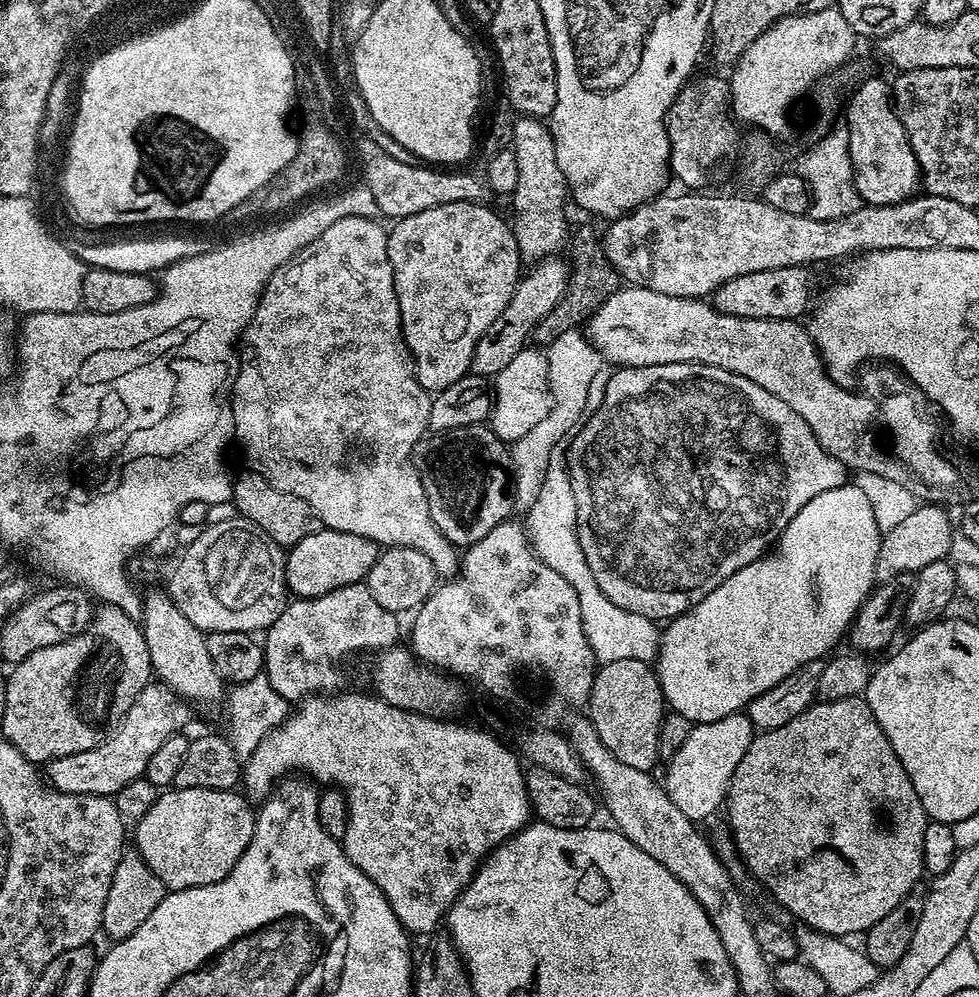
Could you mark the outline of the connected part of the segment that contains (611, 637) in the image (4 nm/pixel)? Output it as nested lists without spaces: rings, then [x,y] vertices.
[[[557,454],[550,458],[542,490],[538,490],[534,506],[527,510],[526,527],[532,549],[538,558],[542,558],[550,570],[558,570],[558,574],[562,574],[562,578],[574,586],[574,594],[578,594],[578,606],[582,606],[582,626],[597,661],[600,664],[618,662],[618,658],[655,661],[660,655],[662,641],[657,621],[642,614],[630,614],[630,610],[622,610],[622,606],[614,606],[614,602],[610,602],[610,598],[598,590],[598,582],[594,582],[594,574],[590,571],[586,554],[582,554],[582,546],[578,542],[574,490],[570,490],[568,462],[563,455]]]

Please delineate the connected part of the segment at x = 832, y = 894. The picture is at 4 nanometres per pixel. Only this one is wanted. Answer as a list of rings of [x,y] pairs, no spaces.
[[[851,696],[841,700],[820,700],[813,702],[798,718],[790,718],[786,726],[778,726],[769,732],[761,731],[753,735],[750,750],[746,750],[742,762],[738,762],[738,770],[734,770],[734,778],[728,787],[726,813],[728,824],[732,827],[735,849],[748,863],[748,868],[768,887],[768,892],[799,922],[803,927],[812,928],[815,932],[824,932],[827,936],[852,938],[855,932],[867,933],[868,929],[882,922],[902,898],[906,898],[917,887],[920,876],[925,875],[922,862],[922,834],[926,834],[928,815],[924,812],[922,802],[918,798],[918,790],[914,790],[914,782],[910,782],[910,774],[898,762],[898,754],[894,754],[894,746],[886,738],[882,726],[874,718],[870,706],[863,696]]]

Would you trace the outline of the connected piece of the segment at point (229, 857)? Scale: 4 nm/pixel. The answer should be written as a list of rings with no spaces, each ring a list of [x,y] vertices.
[[[169,787],[135,821],[135,851],[162,878],[165,889],[181,892],[222,882],[254,838],[257,813],[248,803],[249,797],[236,790]]]

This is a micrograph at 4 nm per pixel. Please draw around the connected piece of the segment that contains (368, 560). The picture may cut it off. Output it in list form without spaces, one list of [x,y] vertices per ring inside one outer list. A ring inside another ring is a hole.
[[[321,526],[314,534],[287,549],[284,569],[288,591],[293,597],[305,600],[330,594],[330,590],[338,590],[342,586],[367,581],[380,554],[378,545],[370,538],[362,538],[362,534],[346,534],[342,530]]]

